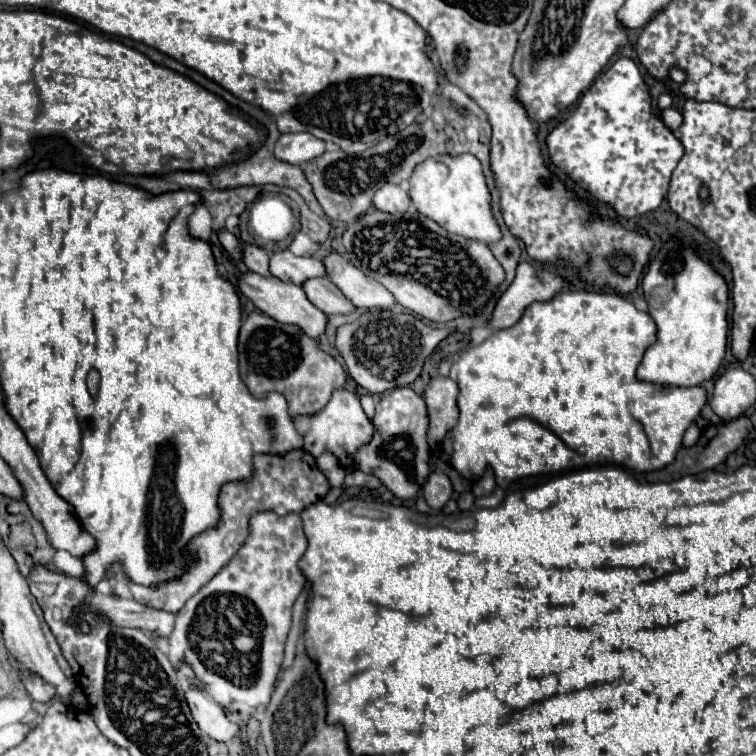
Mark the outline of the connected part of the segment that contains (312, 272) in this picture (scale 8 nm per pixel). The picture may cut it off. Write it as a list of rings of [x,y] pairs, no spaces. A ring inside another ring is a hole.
[[[277,250],[269,256],[269,272],[283,282],[293,282],[301,286],[307,278],[325,276],[325,266],[321,264],[321,260],[295,256],[289,250]]]

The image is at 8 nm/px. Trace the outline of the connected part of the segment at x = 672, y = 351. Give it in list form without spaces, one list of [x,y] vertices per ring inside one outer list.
[[[673,238],[651,260],[641,286],[649,314],[657,324],[657,342],[647,348],[637,368],[637,378],[677,388],[693,388],[711,380],[727,350],[729,294],[723,276],[703,262],[697,252],[683,248]]]

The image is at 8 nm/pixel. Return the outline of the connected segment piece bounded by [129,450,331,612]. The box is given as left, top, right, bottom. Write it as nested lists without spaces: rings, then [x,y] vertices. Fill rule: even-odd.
[[[291,450],[285,456],[279,454],[257,454],[255,456],[255,476],[249,482],[229,482],[221,488],[219,494],[219,506],[223,510],[219,528],[207,530],[191,540],[189,554],[193,554],[193,564],[185,572],[185,576],[177,578],[177,584],[169,586],[139,586],[129,582],[129,588],[133,592],[133,598],[149,608],[165,610],[165,612],[179,612],[185,602],[199,592],[201,586],[205,586],[235,554],[237,548],[245,542],[249,536],[249,518],[257,512],[275,512],[277,516],[285,516],[289,512],[301,512],[303,508],[319,502],[329,492],[331,484],[327,476],[317,468],[315,458],[309,456],[305,450]]]

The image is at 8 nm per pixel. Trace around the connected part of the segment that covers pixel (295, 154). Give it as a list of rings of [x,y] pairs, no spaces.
[[[307,132],[281,134],[281,138],[275,142],[277,160],[283,160],[293,166],[309,162],[309,160],[321,156],[323,152],[325,152],[325,142]]]

